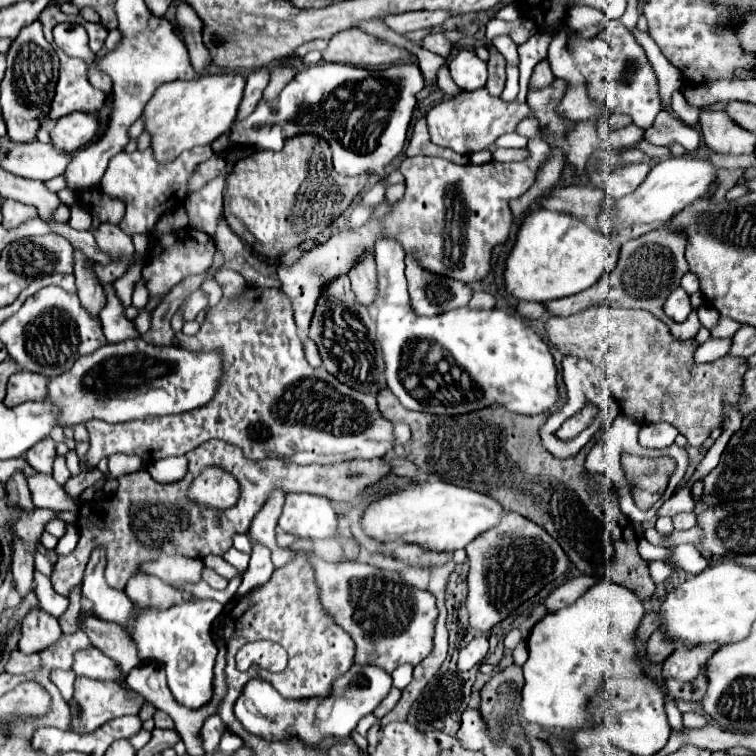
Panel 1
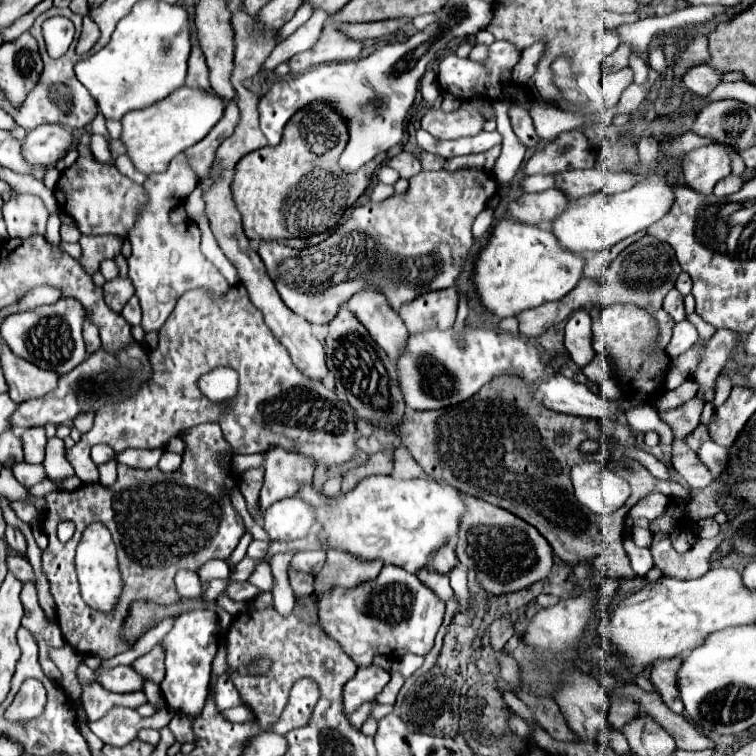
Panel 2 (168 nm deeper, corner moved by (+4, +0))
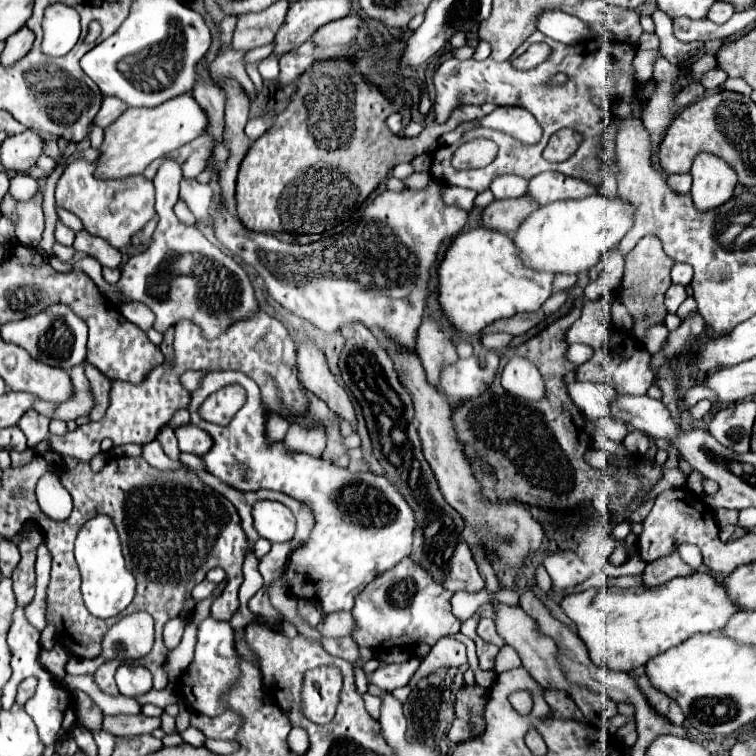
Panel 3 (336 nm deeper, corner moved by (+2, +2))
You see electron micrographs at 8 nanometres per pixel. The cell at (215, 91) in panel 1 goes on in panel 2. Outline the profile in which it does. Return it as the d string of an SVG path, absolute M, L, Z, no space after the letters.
M181 86L173 90L169 96L141 110L131 110L123 116L123 144L127 146L127 154L131 156L135 168L143 174L165 172L169 162L189 146L197 144L205 138L211 128L221 120L225 110L223 98L213 90L189 88Z

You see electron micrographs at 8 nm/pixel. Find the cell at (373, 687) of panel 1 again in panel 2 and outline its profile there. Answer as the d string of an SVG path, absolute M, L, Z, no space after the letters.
M379 666L359 668L357 674L345 684L343 688L343 712L351 716L367 702L375 702L375 696L385 688L389 682L389 672Z

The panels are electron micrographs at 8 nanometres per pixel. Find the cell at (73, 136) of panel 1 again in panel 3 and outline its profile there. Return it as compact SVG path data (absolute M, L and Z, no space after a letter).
M27 130L23 134L7 136L1 146L1 162L5 170L11 172L27 172L31 166L35 166L41 152L41 134L35 130Z

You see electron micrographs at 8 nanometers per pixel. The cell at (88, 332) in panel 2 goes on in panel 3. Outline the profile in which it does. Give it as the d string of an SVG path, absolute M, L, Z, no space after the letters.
M79 364L79 366L75 366L71 370L71 382L75 386L75 398L71 398L65 404L61 404L57 408L57 412L55 412L55 416L53 416L53 418L59 418L59 420L65 420L65 422L86 416L93 408L91 386L89 386L89 380L83 374L83 364Z

